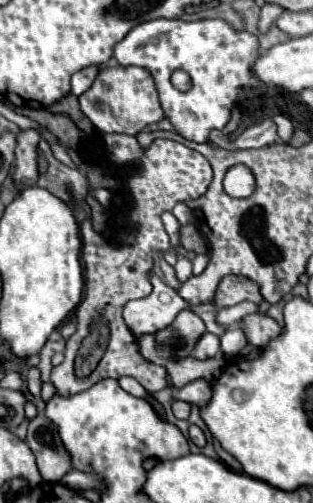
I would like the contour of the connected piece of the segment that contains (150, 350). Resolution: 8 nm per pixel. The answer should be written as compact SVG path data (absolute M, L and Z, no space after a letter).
M142 334L142 336L138 338L140 352L142 352L142 356L144 356L146 360L152 360L152 362L156 362L156 364L162 364L162 362L166 362L166 358L156 350L156 346L154 346L154 336L156 336L156 334Z

